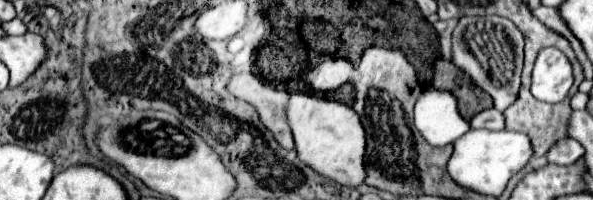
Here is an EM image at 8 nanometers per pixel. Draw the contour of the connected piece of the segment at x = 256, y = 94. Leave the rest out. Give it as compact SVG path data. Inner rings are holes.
M240 73L234 75L226 89L236 97L252 107L256 107L258 117L262 125L272 133L272 137L284 147L294 149L292 133L288 131L288 125L284 123L284 103L288 101L286 91L276 91L268 85L264 85L256 75L252 73Z

